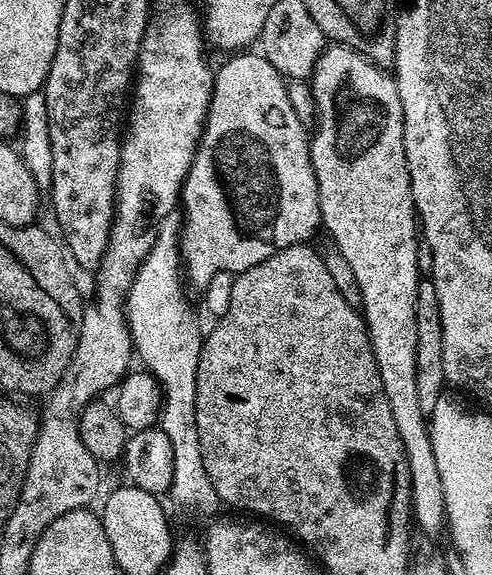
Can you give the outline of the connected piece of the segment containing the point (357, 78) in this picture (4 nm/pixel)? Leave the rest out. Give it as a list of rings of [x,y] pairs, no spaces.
[[[341,45],[327,46],[318,59],[318,67],[309,80],[310,92],[314,94],[314,110],[316,112],[316,126],[310,135],[310,160],[316,173],[318,182],[318,200],[322,213],[322,224],[331,237],[334,238],[333,246],[348,261],[352,273],[356,276],[356,285],[360,285],[360,297],[362,306],[360,314],[366,320],[366,332],[370,334],[370,344],[376,357],[376,363],[380,369],[380,383],[384,385],[384,393],[388,397],[388,405],[392,408],[392,415],[396,420],[396,427],[400,429],[400,439],[404,441],[406,460],[410,465],[410,490],[412,492],[412,515],[418,523],[430,535],[443,534],[443,524],[446,523],[446,506],[442,496],[440,485],[440,469],[436,469],[436,457],[432,453],[432,441],[430,440],[430,424],[424,409],[420,409],[420,393],[416,389],[416,293],[418,292],[418,243],[420,247],[420,224],[414,209],[414,198],[412,197],[412,185],[408,173],[408,161],[404,149],[404,109],[400,105],[400,93],[398,92],[398,81],[389,70],[383,69],[371,59],[365,59],[361,53],[354,51],[351,47]]]

